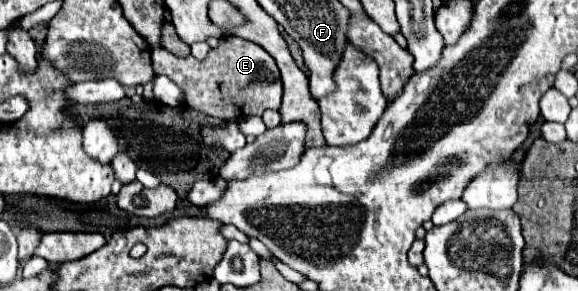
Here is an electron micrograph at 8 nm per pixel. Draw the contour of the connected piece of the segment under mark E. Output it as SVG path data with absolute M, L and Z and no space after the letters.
M222 37L218 49L222 51L220 57L216 57L216 65L222 71L220 77L214 77L210 71L204 69L208 63L202 63L192 55L176 57L164 47L152 49L154 73L166 75L176 85L180 85L188 107L212 117L224 117L224 121L248 115L262 115L266 109L280 107L282 101L280 71L276 67L276 61L260 45L240 37Z

